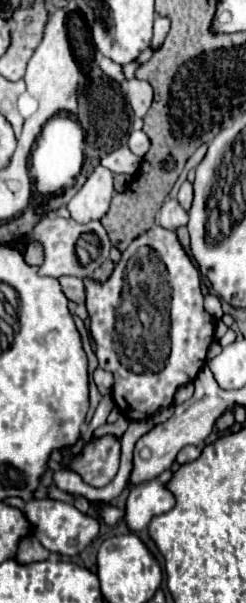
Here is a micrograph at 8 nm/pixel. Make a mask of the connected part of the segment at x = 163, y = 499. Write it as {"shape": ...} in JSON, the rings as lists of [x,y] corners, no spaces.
{"shape":[[[153,479],[131,489],[125,507],[125,521],[131,531],[141,531],[155,515],[161,515],[173,507],[175,495],[163,483]]]}

